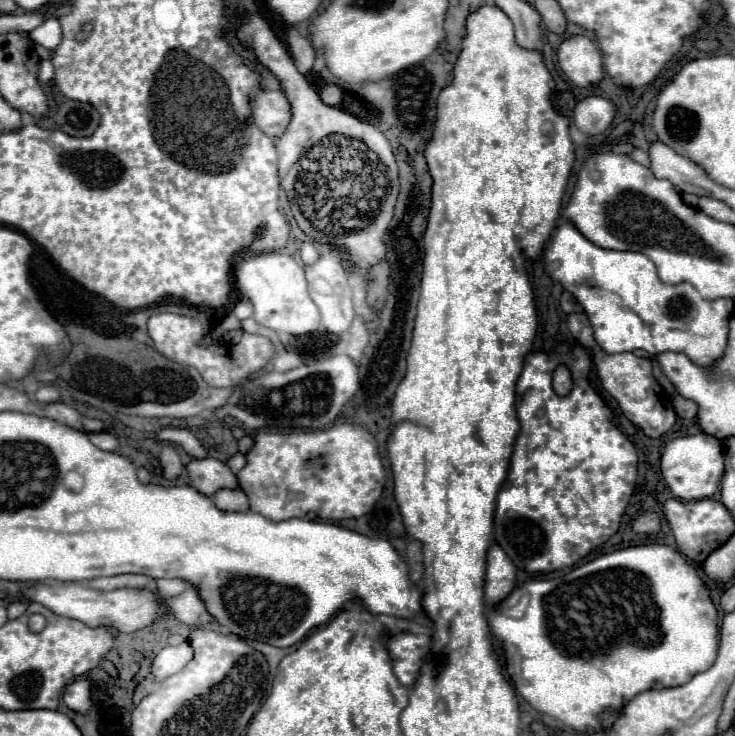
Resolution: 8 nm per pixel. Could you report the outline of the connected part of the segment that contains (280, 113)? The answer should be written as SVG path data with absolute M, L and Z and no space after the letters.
M259 91L251 107L255 125L269 137L281 137L291 123L291 105L283 91Z

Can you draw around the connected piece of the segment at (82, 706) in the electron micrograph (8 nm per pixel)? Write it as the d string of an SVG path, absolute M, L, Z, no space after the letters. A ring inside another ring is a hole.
M79 679L79 681L69 683L69 685L65 687L63 701L65 701L65 705L67 705L69 709L73 709L73 711L79 711L79 713L89 711L89 707L93 705L91 695L89 695L89 681Z

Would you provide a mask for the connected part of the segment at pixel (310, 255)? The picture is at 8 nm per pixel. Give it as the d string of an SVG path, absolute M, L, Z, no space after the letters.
M311 241L301 243L301 259L303 259L305 265L311 265L311 263L315 263L319 259L319 253L317 253L317 249L315 249L315 245Z

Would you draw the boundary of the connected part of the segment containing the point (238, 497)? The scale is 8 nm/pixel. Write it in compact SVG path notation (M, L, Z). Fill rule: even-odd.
M219 489L211 495L211 501L215 501L221 511L249 511L247 495L241 489Z

